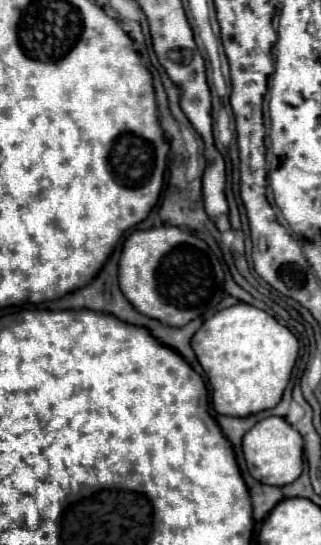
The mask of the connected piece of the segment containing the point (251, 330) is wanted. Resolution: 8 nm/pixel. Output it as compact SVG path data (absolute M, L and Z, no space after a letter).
M239 302L207 318L191 338L191 348L209 378L215 412L223 416L247 416L279 404L297 362L299 342L273 316Z

